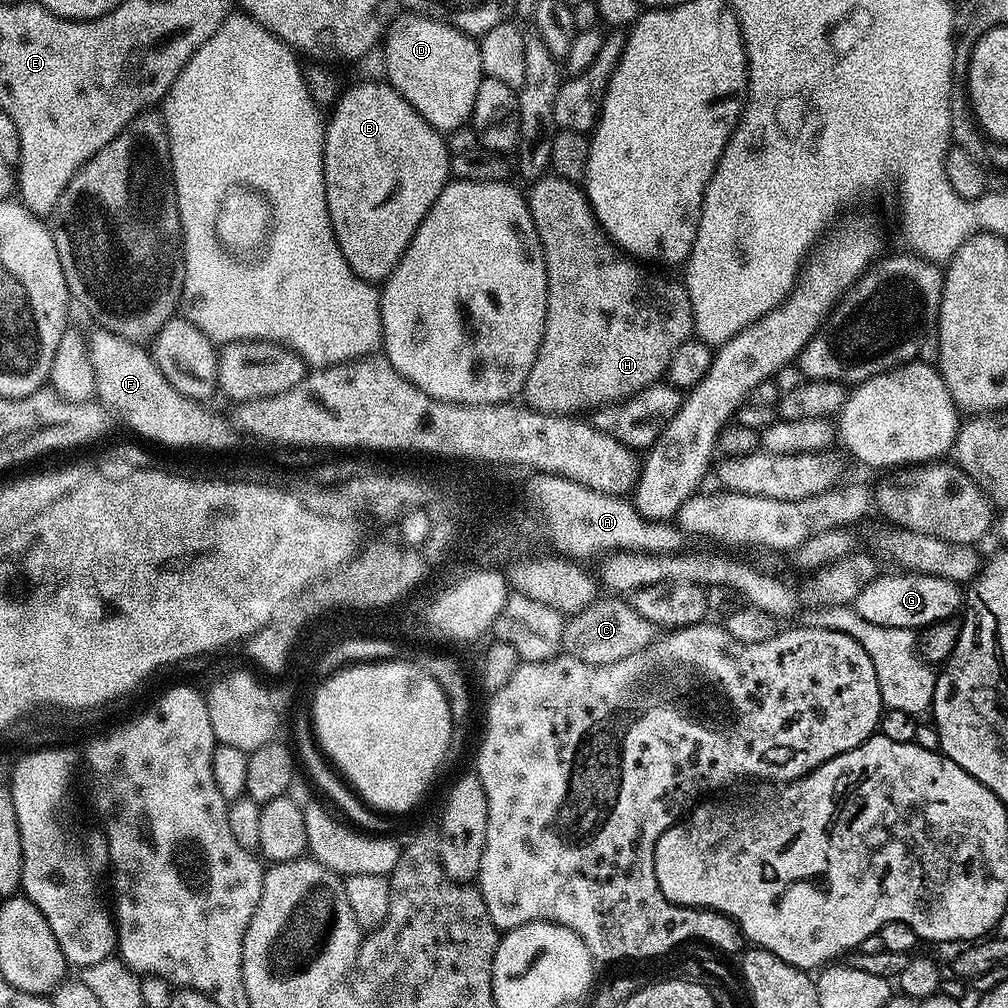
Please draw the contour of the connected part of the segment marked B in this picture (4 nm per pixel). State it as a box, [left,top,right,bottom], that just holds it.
[324,80,450,282]

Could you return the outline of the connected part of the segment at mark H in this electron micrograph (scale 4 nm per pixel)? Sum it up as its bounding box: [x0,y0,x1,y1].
[522,174,693,416]

